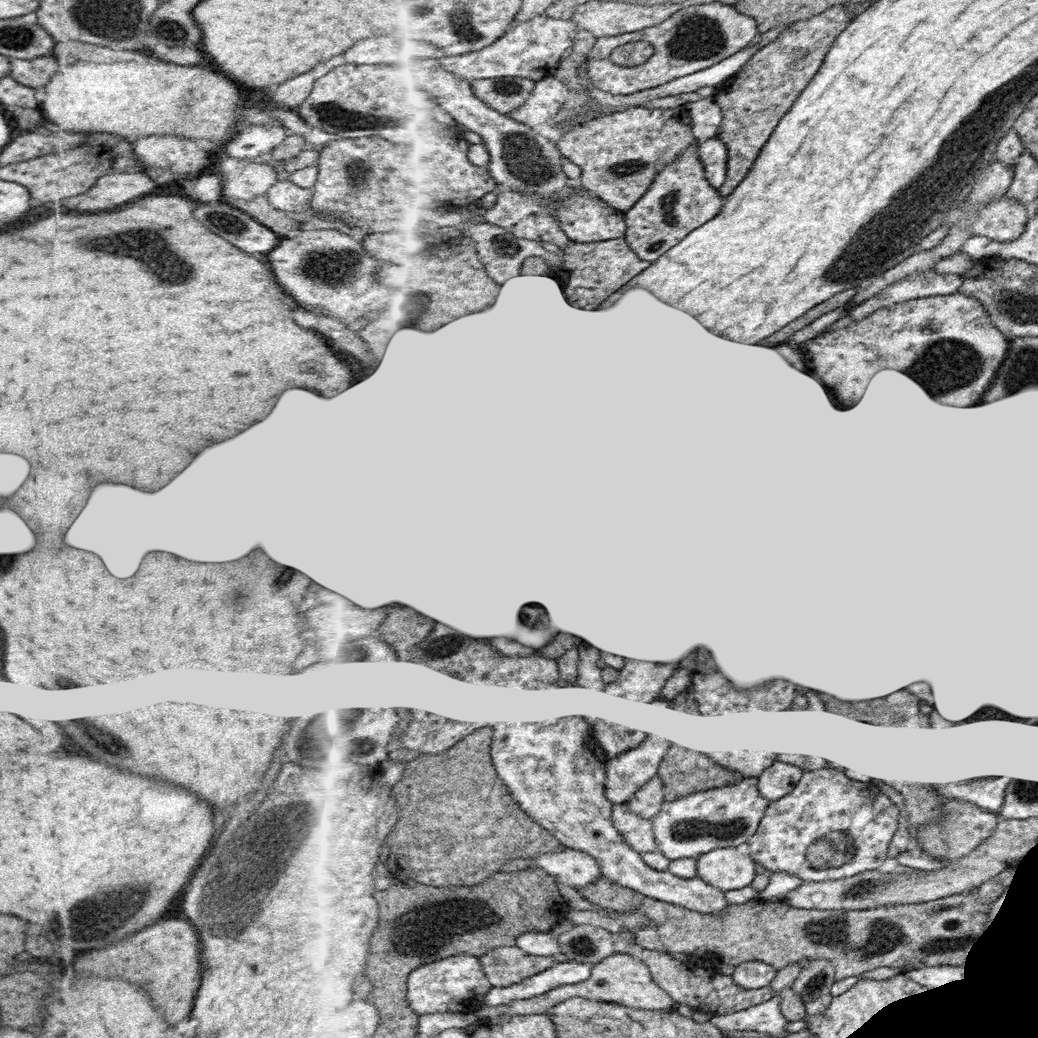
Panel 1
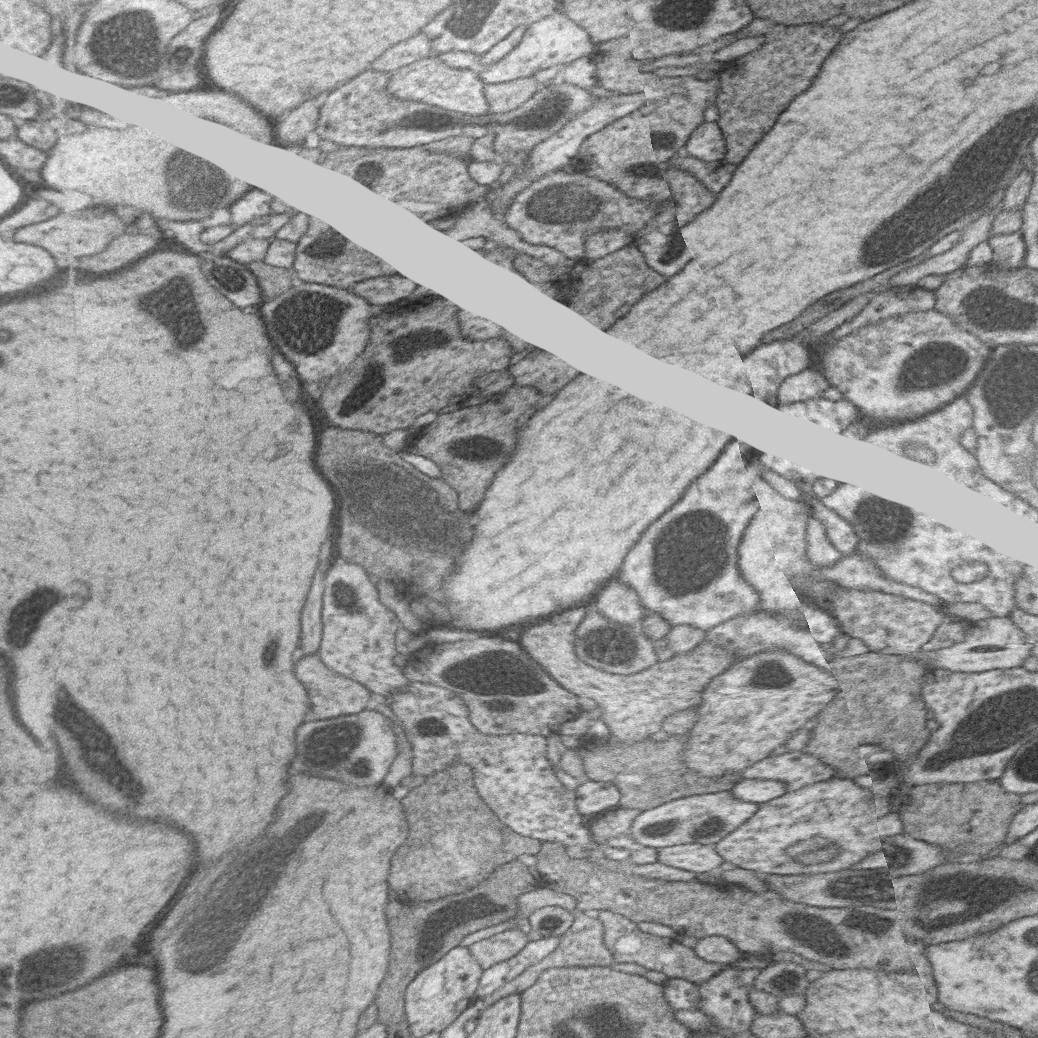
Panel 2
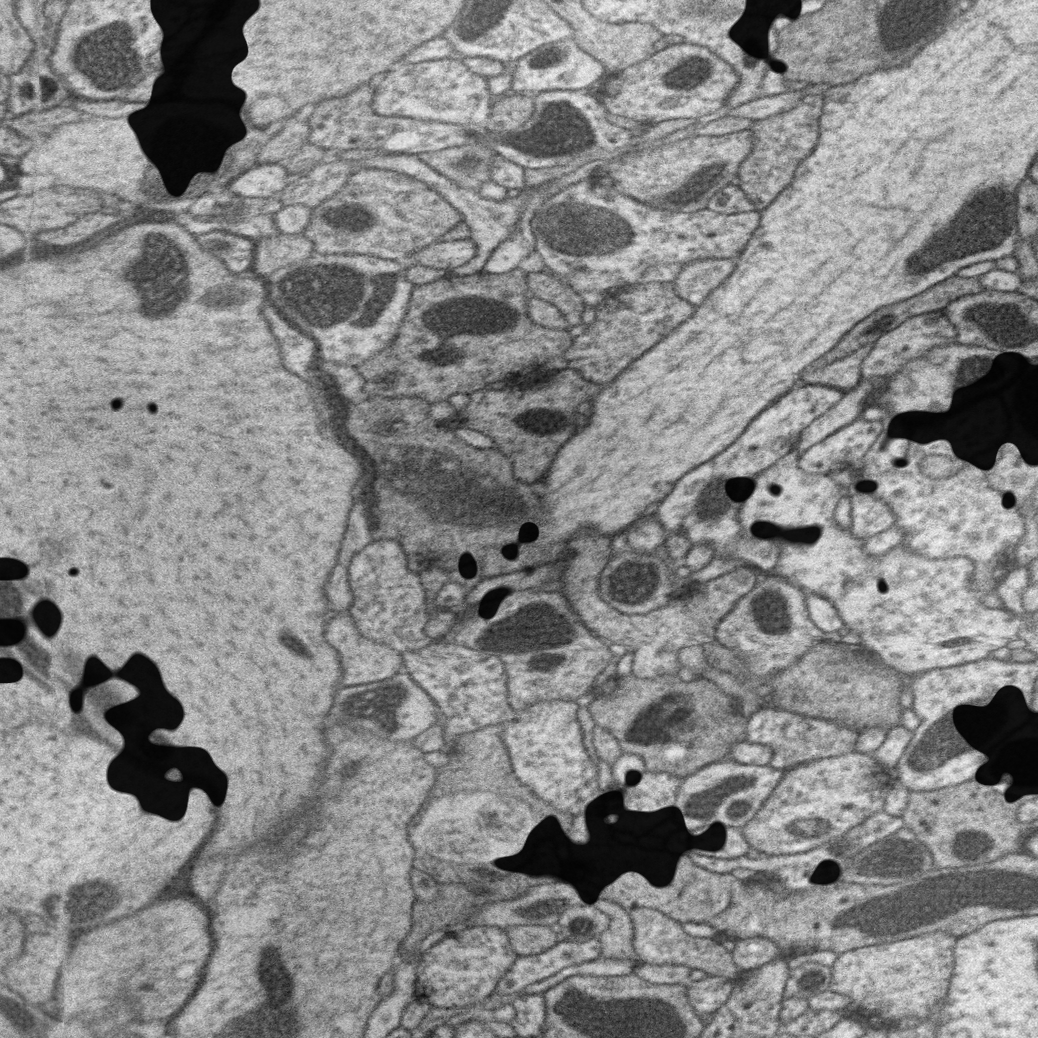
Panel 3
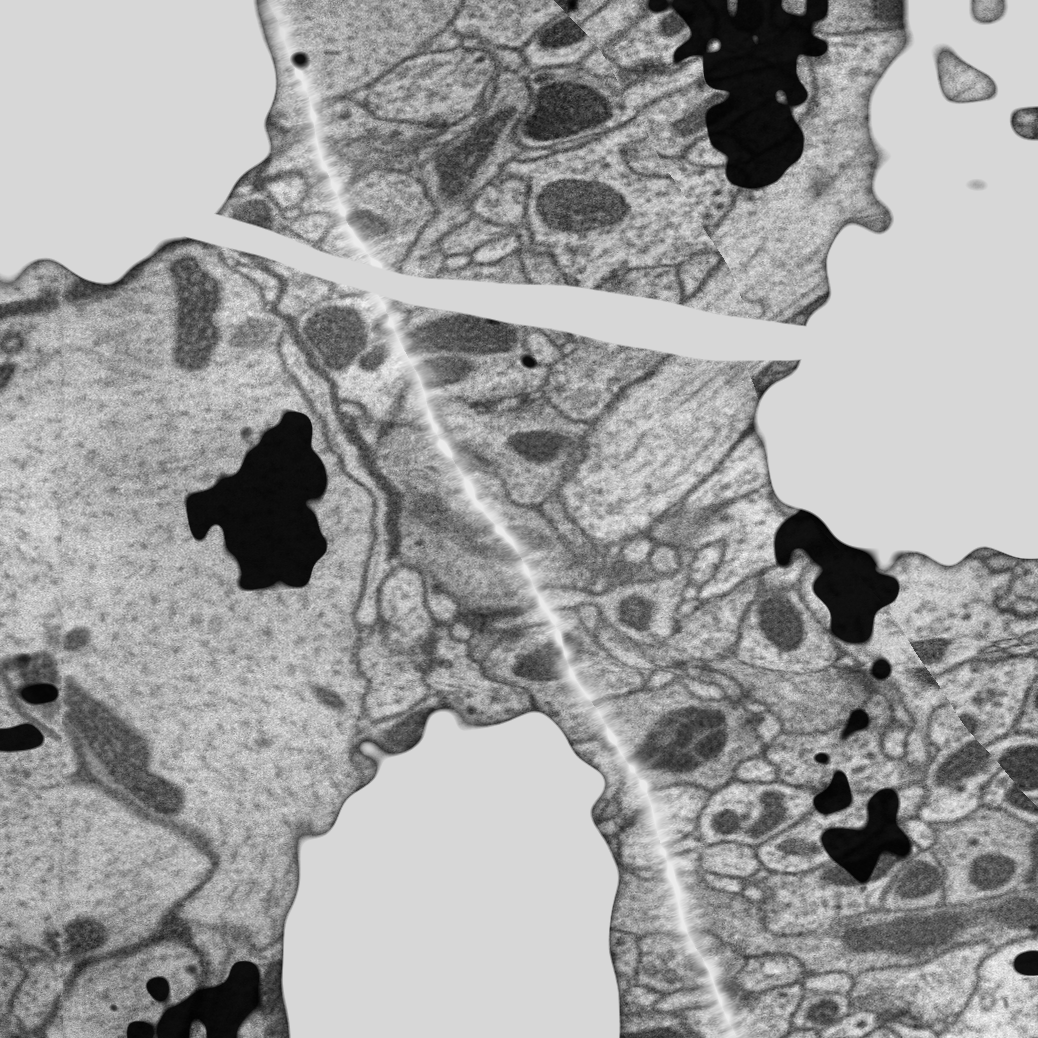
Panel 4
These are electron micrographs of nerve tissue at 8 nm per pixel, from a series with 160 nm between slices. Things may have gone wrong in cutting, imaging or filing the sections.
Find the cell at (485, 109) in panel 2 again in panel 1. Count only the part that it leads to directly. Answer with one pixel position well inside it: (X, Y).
(522, 161)

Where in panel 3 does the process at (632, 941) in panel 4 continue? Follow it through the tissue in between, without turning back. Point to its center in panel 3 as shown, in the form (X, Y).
(619, 944)

